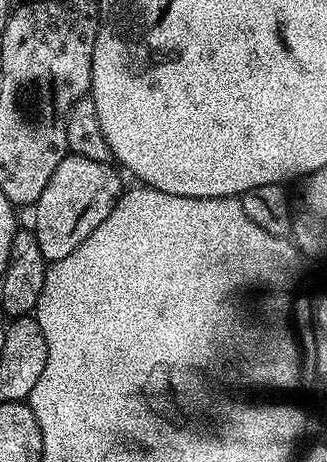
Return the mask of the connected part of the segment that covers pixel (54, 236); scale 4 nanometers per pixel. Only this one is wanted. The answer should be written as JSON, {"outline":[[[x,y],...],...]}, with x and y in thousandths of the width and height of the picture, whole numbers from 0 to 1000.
{"outline":[[[223,331],[171,357],[171,374],[159,374],[147,400],[135,400],[135,418],[122,418],[116,437],[98,448],[98,498],[141,563],[208,556],[208,548],[220,548],[220,539],[232,539],[232,530],[343,461],[379,411],[370,383],[343,364],[336,353],[269,348],[269,340]]]}

